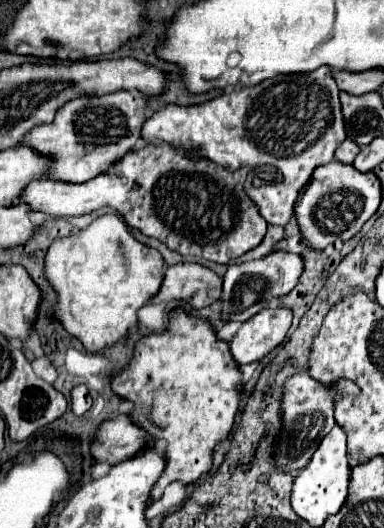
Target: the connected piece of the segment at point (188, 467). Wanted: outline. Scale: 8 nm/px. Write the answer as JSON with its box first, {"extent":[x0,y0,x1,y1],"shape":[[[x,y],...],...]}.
{"extent":[112,309,240,505],"shape":[[[174,309],[168,313],[168,325],[166,329],[158,335],[154,333],[152,337],[144,335],[136,345],[134,345],[134,357],[132,361],[120,369],[120,373],[112,375],[112,391],[126,401],[134,403],[134,409],[128,413],[128,417],[144,429],[152,437],[152,447],[156,445],[158,439],[166,441],[164,449],[164,461],[166,469],[156,481],[156,485],[150,491],[148,505],[152,501],[158,501],[164,493],[164,489],[172,481],[180,481],[184,485],[194,483],[200,475],[210,471],[212,465],[212,451],[218,441],[224,441],[230,437],[232,425],[234,425],[234,415],[238,411],[238,401],[240,401],[240,369],[234,365],[234,359],[230,357],[230,349],[226,341],[218,341],[216,333],[212,327],[198,319],[188,315],[182,309]]]}

